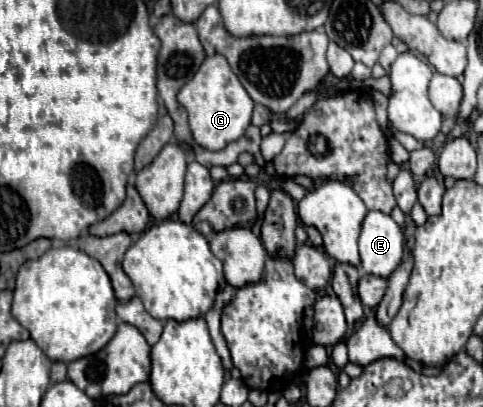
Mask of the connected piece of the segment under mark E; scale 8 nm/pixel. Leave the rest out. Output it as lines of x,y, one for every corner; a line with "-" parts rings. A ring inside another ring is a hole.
370,210
360,232
360,262
366,274
388,278
402,262
404,234
390,214

